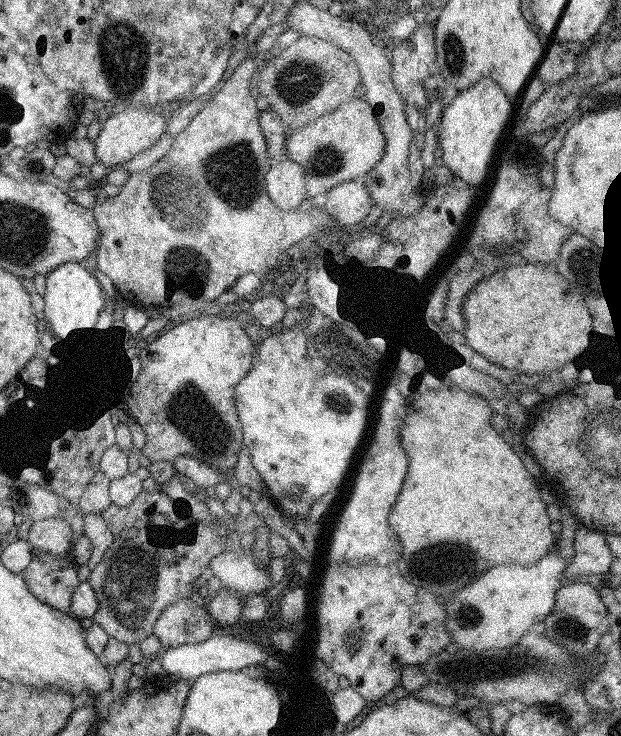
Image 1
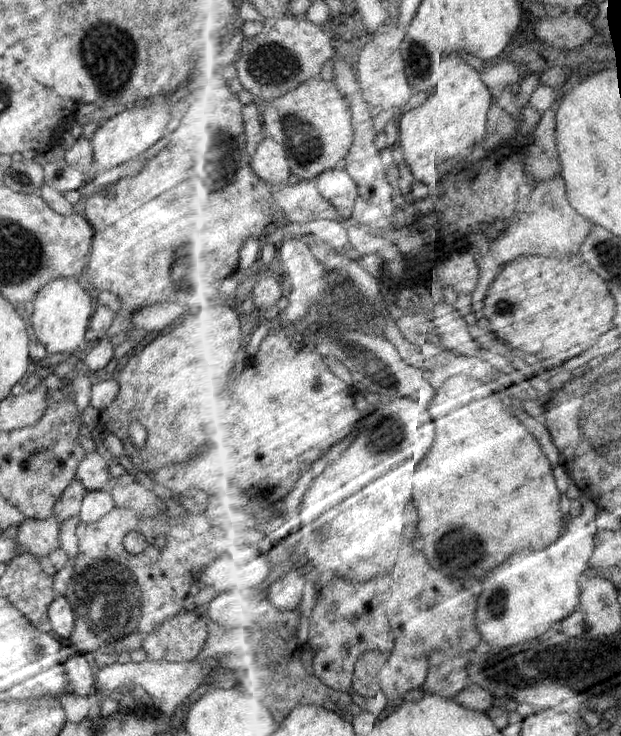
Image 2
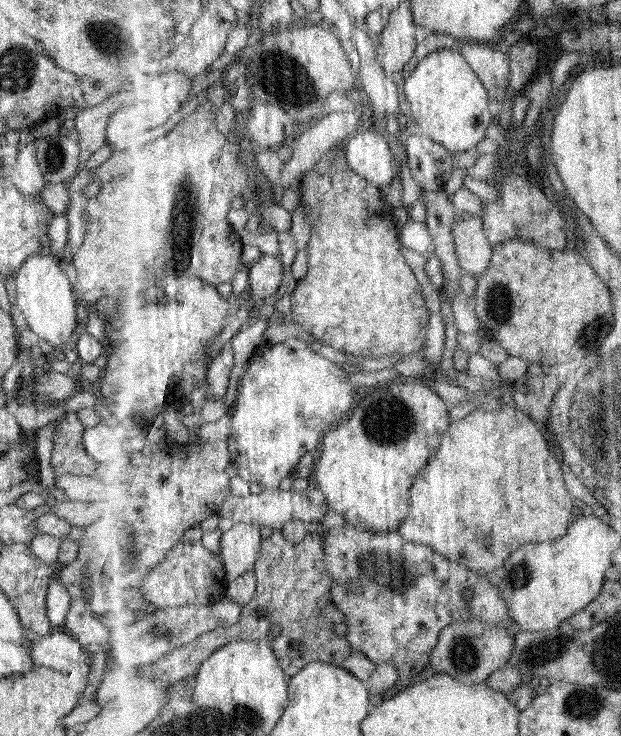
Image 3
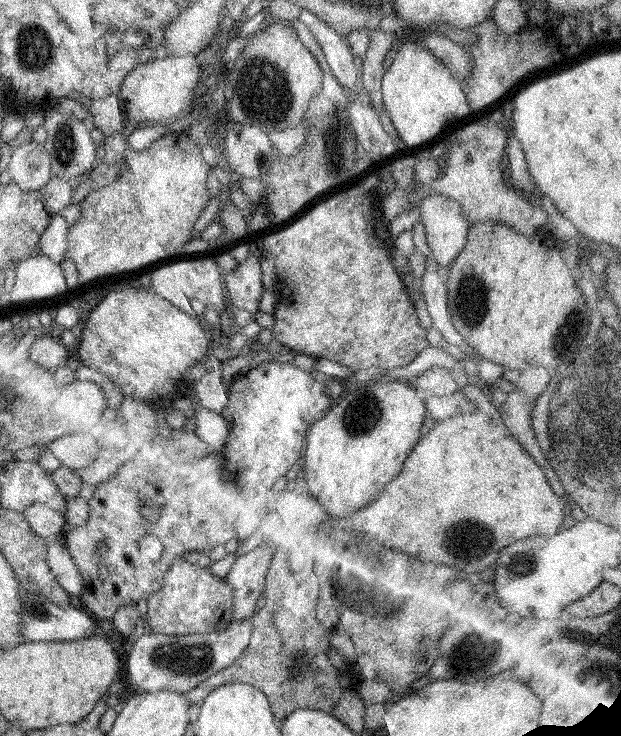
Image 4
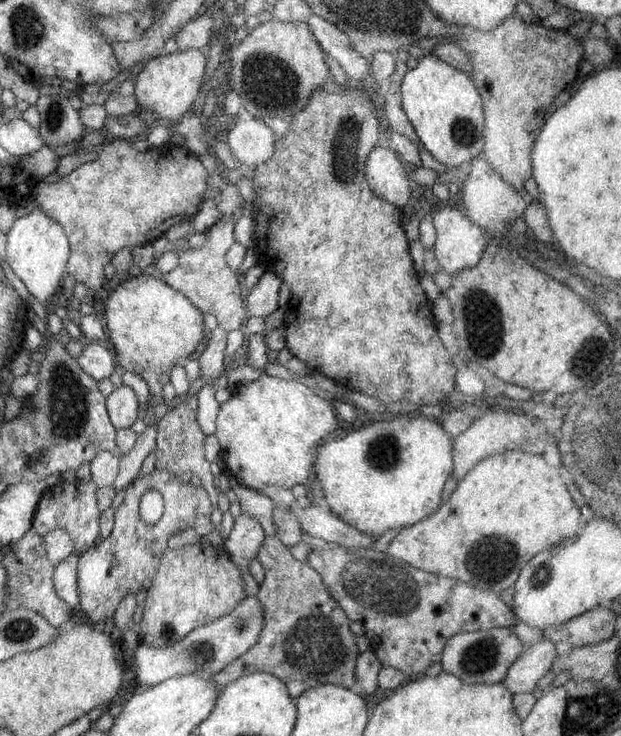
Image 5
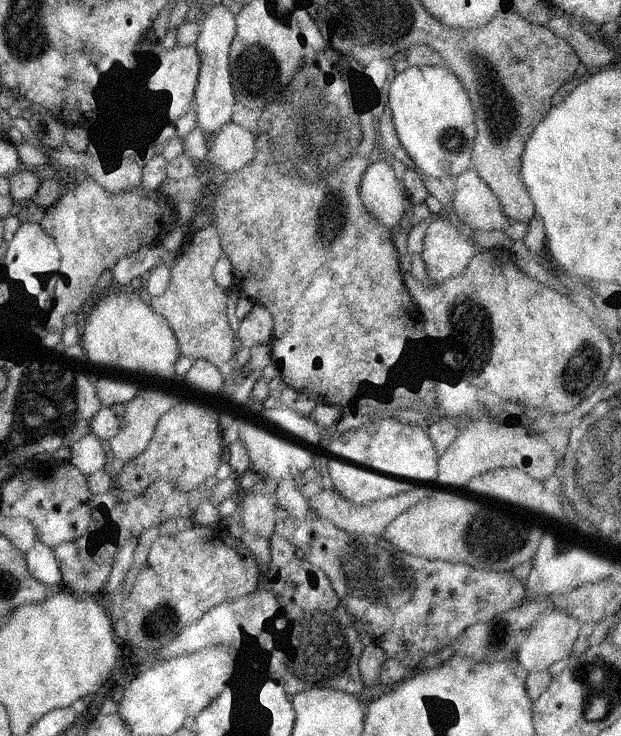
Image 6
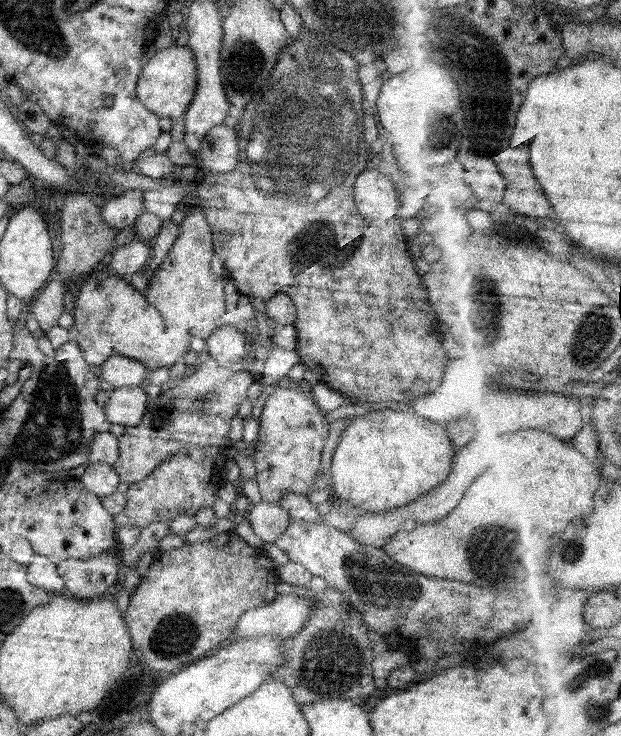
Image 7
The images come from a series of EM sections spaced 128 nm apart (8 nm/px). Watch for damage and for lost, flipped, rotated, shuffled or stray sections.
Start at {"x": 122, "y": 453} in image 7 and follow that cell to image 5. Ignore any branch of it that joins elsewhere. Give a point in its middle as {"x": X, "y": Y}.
{"x": 129, "y": 468}

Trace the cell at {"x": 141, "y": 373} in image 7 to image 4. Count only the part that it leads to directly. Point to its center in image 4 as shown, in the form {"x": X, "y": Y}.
{"x": 47, "y": 351}

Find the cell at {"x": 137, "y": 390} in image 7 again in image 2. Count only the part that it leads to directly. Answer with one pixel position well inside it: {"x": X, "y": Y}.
{"x": 93, "y": 470}

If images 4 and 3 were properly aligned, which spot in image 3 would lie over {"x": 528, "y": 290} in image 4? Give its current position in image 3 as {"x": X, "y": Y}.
{"x": 555, "y": 297}

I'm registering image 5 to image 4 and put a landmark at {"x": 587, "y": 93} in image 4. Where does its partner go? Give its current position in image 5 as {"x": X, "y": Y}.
{"x": 614, "y": 142}

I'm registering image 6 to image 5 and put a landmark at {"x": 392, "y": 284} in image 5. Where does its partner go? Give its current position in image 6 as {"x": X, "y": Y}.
{"x": 384, "y": 303}

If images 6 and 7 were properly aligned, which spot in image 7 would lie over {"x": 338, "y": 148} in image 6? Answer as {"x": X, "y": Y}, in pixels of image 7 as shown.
{"x": 330, "y": 154}

